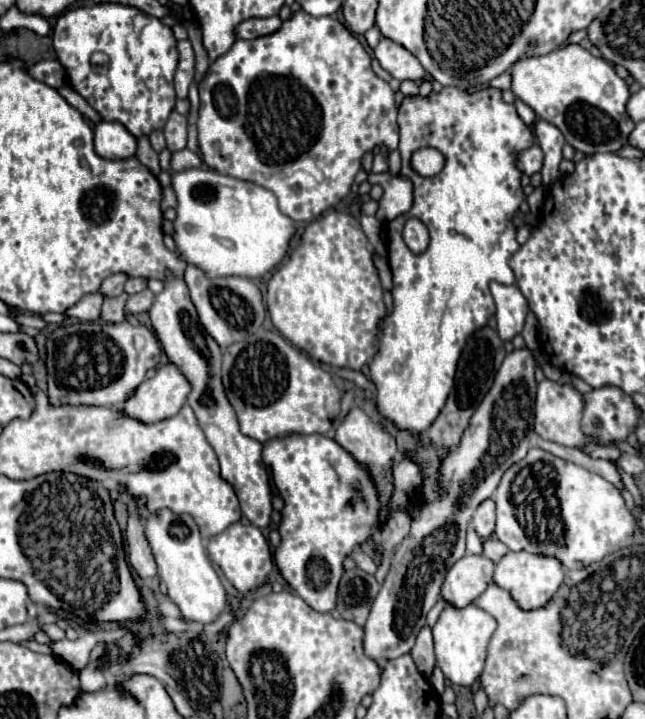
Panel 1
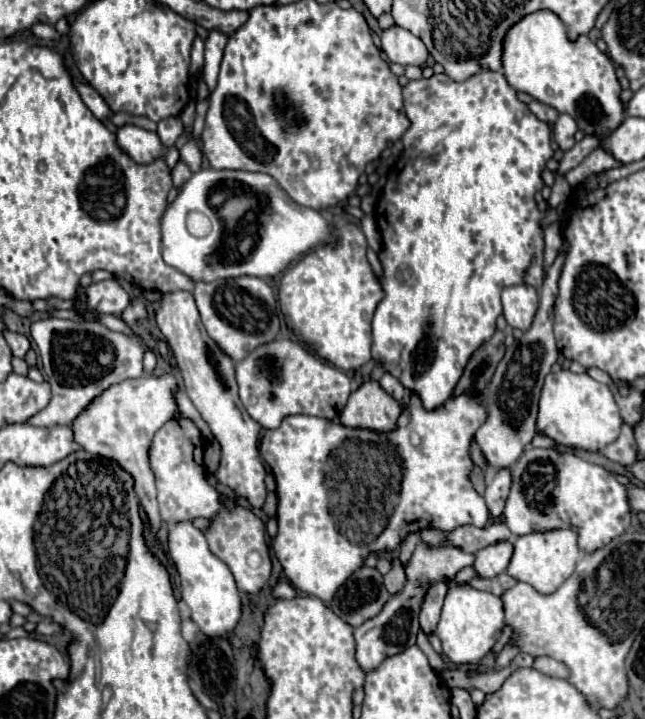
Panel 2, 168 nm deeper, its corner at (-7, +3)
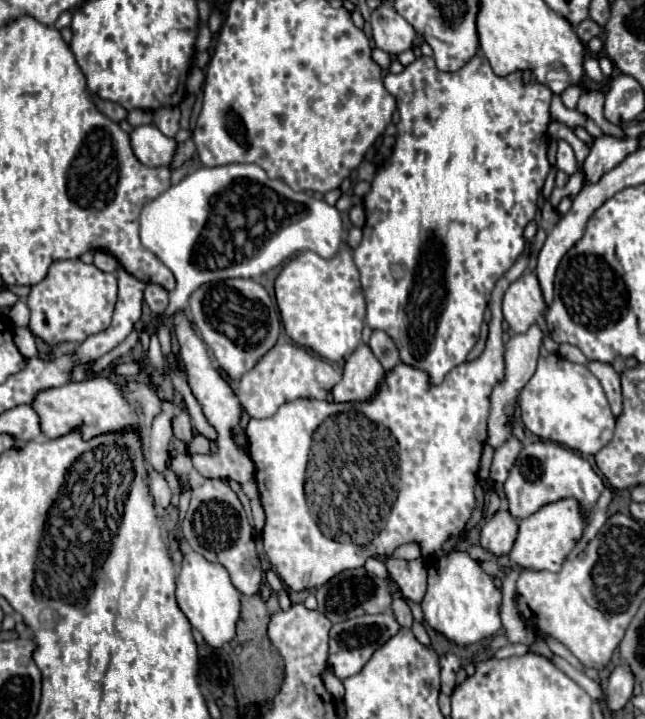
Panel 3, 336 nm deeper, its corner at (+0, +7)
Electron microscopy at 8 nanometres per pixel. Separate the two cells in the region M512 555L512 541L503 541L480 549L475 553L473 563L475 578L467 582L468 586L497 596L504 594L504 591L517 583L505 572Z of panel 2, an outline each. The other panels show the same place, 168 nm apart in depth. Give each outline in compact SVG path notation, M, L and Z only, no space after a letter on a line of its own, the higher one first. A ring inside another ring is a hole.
M503 541L480 549L475 553L475 578L490 580L505 573L513 555L513 542Z
M506 572L500 573L500 575L497 575L490 580L474 578L467 582L468 586L473 589L492 593L493 595L497 596L504 594L504 591L510 589L510 587L514 586L515 583L517 582L514 580L514 578L510 577L510 575L508 575Z

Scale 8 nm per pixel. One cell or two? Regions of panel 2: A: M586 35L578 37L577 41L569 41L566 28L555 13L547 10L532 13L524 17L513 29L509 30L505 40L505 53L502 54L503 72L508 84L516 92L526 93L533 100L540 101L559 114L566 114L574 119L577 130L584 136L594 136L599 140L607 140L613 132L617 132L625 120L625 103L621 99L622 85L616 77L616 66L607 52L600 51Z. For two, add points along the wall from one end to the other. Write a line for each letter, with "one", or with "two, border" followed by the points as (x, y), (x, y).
A: one

